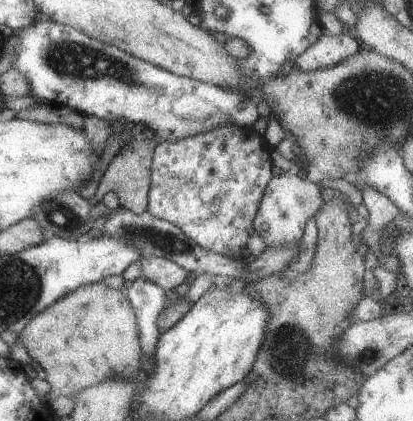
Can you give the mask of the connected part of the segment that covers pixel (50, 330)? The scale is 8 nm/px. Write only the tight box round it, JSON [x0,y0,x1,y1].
[19,281,142,404]

